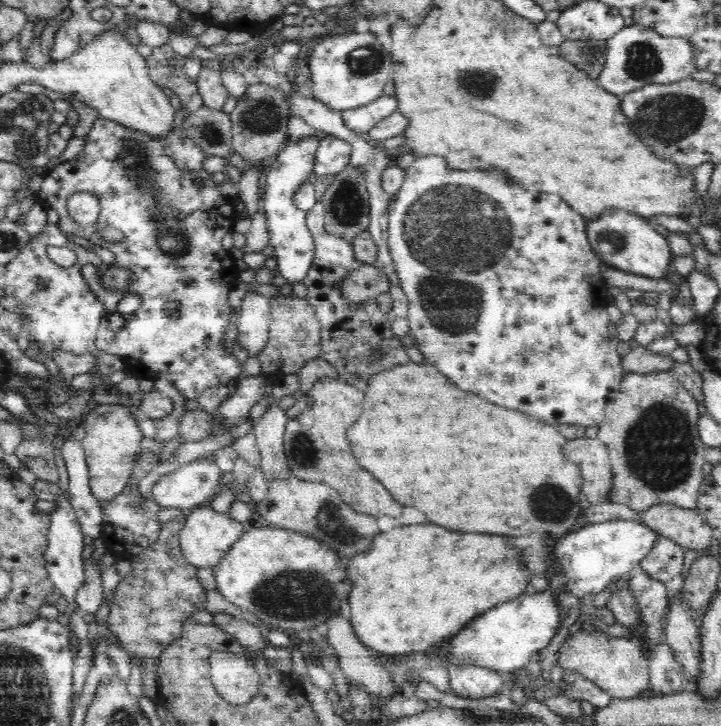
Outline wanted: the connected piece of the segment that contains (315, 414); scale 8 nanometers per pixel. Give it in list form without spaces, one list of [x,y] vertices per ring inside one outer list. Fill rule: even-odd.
[[[338,378],[318,380],[314,386],[298,397],[285,411],[288,416],[283,436],[286,462],[292,476],[310,482],[322,482],[338,491],[338,494],[356,512],[375,517],[402,516],[402,504],[398,504],[388,490],[350,454],[347,430],[362,414],[364,392]]]

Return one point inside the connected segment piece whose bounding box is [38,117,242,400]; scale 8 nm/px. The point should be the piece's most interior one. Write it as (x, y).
(173, 231)

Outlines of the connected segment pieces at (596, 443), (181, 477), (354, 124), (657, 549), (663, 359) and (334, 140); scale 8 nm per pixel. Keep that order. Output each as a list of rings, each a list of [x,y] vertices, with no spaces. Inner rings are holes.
[[[584,436],[566,441],[562,445],[561,453],[566,460],[579,466],[584,503],[598,504],[606,501],[613,479],[613,469],[606,444],[597,438]]]
[[[198,459],[161,476],[151,495],[161,507],[189,511],[210,504],[218,494],[224,476],[214,461]]]
[[[383,94],[380,98],[361,107],[343,110],[342,116],[346,127],[356,133],[365,135],[382,118],[390,116],[397,108],[397,98]]]
[[[660,535],[639,565],[650,577],[666,583],[672,578],[680,576],[683,560],[682,547],[672,539]]]
[[[639,345],[623,356],[622,369],[624,372],[650,374],[670,371],[675,360],[671,356],[662,356],[652,353],[645,345]]]
[[[336,136],[323,137],[315,155],[314,173],[316,176],[337,175],[348,166],[351,152],[351,146]]]

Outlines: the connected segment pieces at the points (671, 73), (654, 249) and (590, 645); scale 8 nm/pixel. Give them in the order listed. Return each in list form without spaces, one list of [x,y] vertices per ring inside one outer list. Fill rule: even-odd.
[[[639,24],[625,26],[606,40],[606,62],[597,81],[608,92],[622,98],[646,84],[672,84],[690,78],[698,70],[692,43],[680,37],[665,37]]]
[[[610,209],[596,220],[587,223],[586,234],[594,254],[610,268],[654,279],[665,276],[670,268],[673,252],[668,241],[648,220],[640,216]]]
[[[596,627],[596,631],[587,633],[582,628],[562,644],[558,655],[558,664],[564,671],[579,672],[592,680],[599,688],[618,699],[640,697],[650,685],[649,662],[640,646],[626,637],[606,637],[606,633]]]

